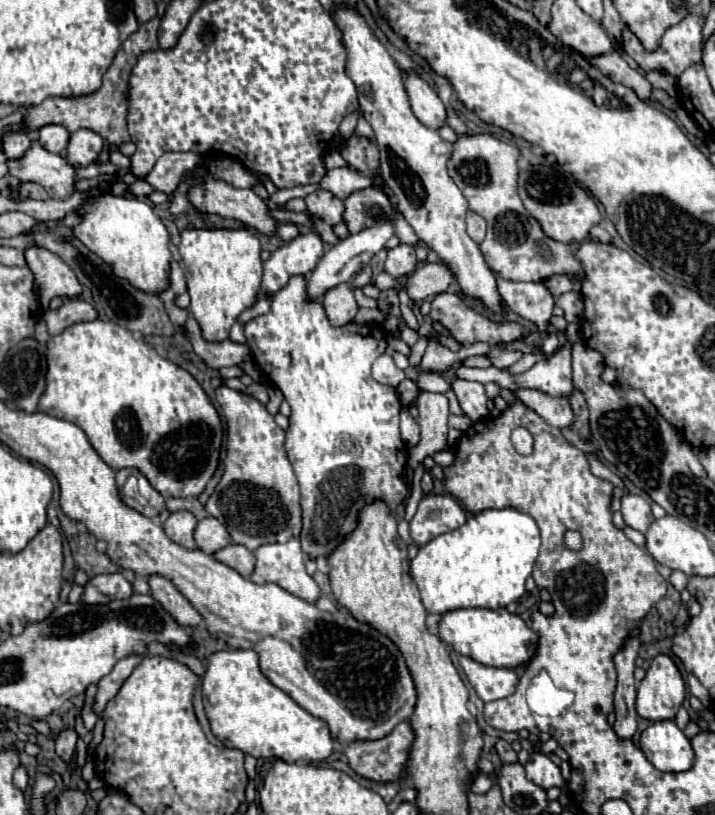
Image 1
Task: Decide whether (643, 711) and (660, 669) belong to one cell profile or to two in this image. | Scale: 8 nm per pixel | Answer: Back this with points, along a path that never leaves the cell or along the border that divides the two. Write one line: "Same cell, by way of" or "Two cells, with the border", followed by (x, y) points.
Same cell, by way of (646, 689)

